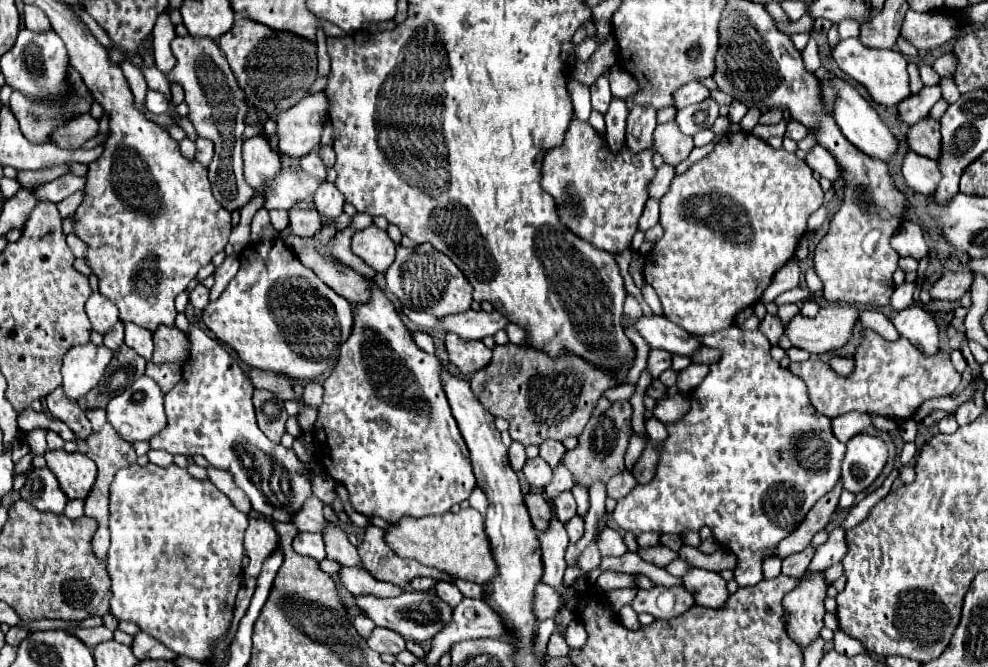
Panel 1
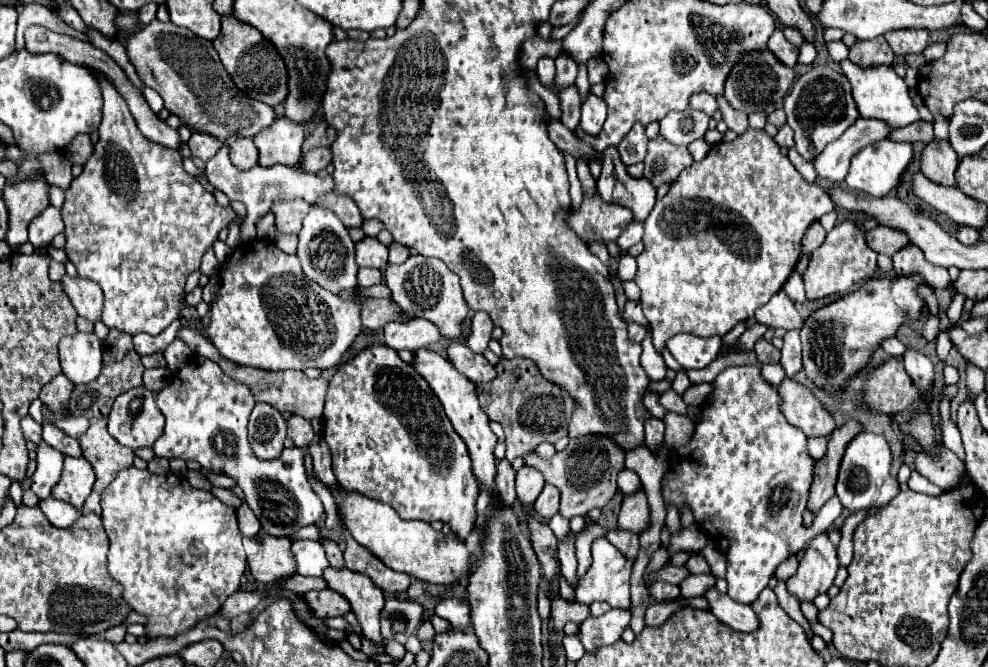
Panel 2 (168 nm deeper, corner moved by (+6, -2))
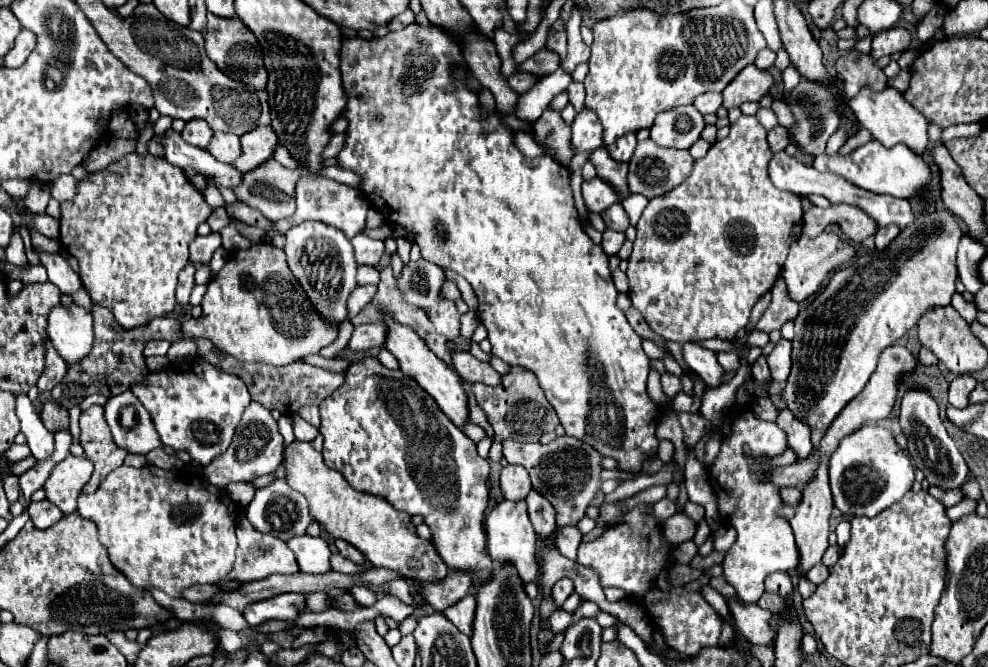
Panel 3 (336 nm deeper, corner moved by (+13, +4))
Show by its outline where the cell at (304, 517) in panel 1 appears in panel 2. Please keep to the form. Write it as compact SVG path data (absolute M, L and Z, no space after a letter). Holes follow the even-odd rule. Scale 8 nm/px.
M321 537L321 545L325 547L329 563L333 567L341 567L343 565L343 551L341 551L341 547L333 539L327 539L327 537Z

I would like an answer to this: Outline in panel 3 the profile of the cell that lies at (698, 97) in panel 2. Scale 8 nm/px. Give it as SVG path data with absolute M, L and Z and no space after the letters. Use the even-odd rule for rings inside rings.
M702 93L696 101L694 101L694 107L706 115L706 113L716 113L718 107L722 105L722 93Z

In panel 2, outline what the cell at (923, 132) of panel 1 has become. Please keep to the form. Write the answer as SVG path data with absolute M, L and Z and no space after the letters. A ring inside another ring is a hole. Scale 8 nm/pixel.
M933 139L931 143L925 145L921 153L921 171L929 175L929 179L935 179L937 183L955 185L953 173L957 169L957 163L959 159L947 141Z

